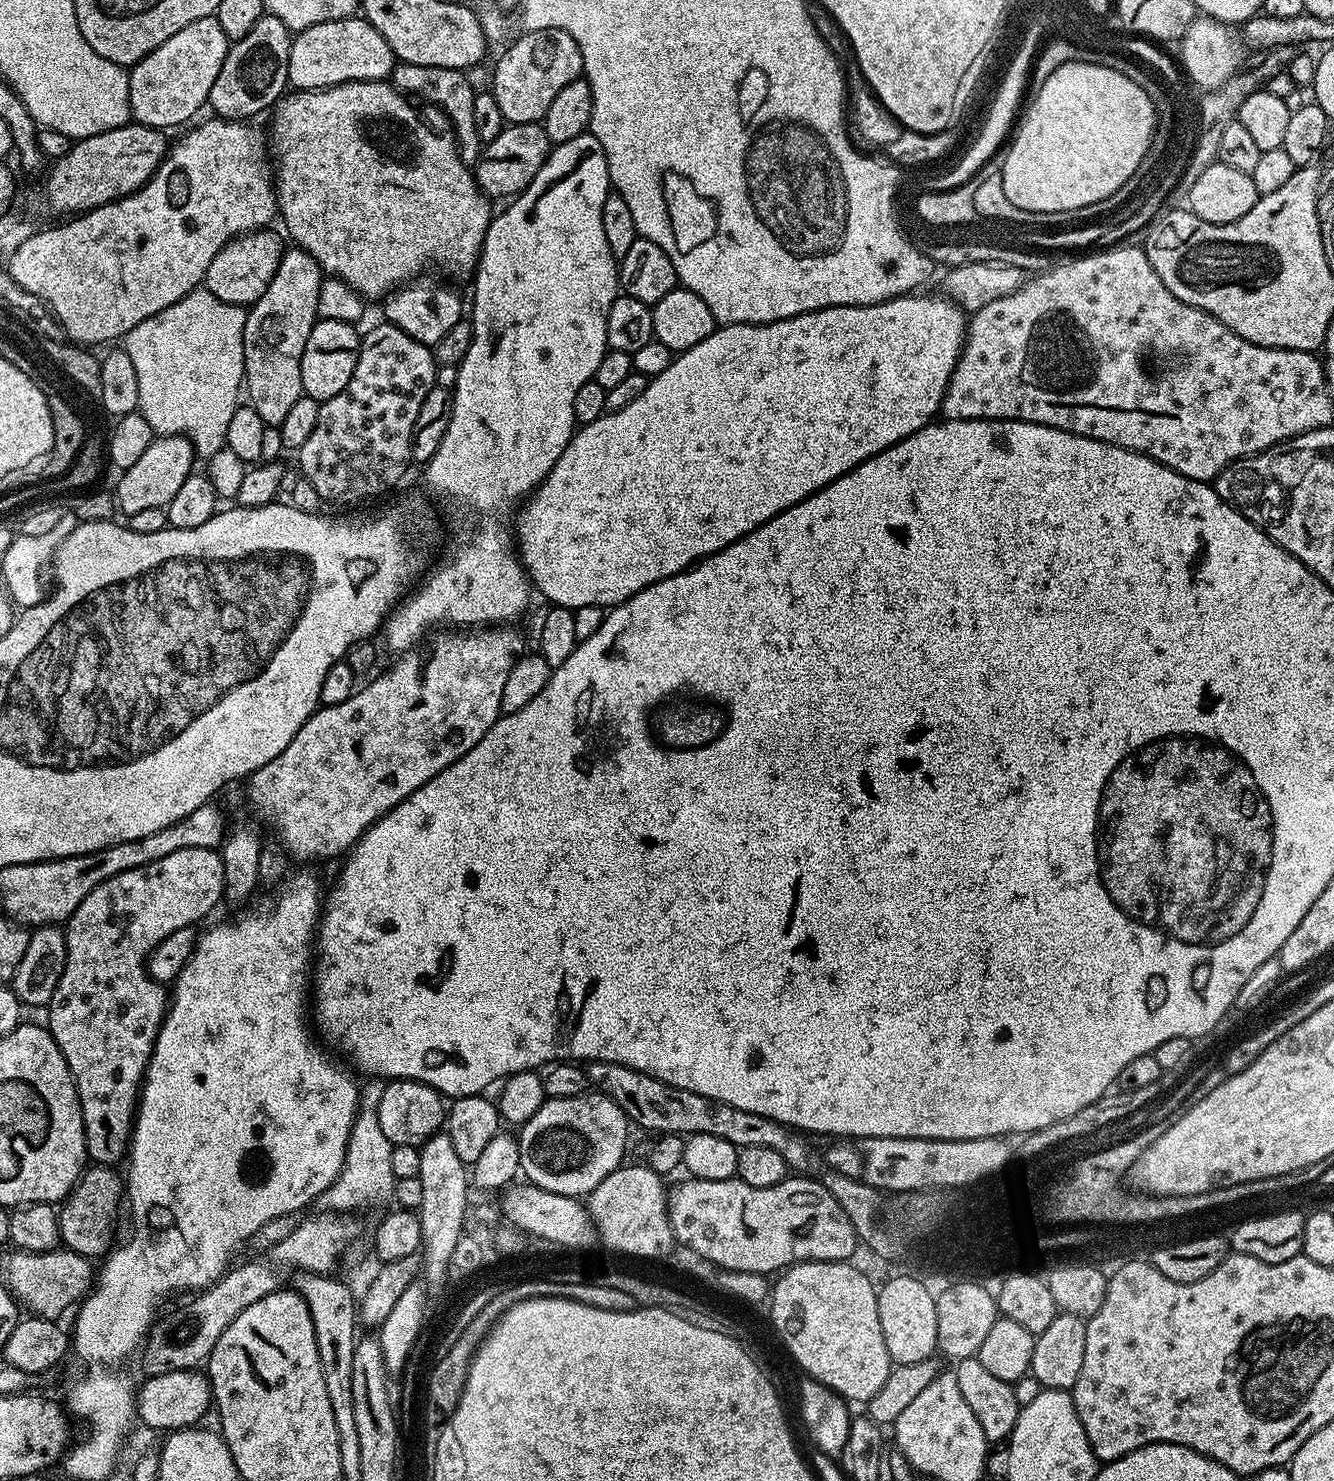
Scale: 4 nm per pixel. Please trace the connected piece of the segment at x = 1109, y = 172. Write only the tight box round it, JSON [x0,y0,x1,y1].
[1001,62,1156,214]

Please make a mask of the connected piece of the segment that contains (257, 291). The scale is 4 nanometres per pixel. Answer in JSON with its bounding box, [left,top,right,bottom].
[203,230,285,306]

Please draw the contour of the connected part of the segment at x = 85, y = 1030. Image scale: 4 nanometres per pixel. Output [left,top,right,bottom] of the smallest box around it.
[46,848,224,1166]

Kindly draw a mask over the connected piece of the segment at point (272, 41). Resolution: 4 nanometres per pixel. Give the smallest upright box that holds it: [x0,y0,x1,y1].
[209,14,293,120]

